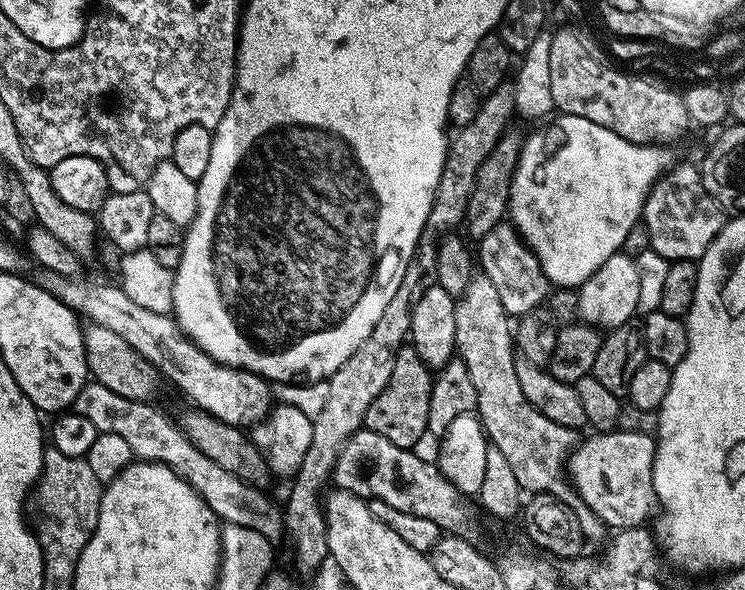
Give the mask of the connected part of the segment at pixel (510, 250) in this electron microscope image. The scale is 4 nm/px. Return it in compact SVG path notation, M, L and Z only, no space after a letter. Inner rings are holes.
M505 222L494 226L490 234L486 234L478 242L481 260L478 260L478 268L483 276L494 282L494 290L498 290L498 298L502 298L502 306L506 309L509 317L519 318L527 312L533 312L541 307L546 300L546 291L549 287L548 279L544 276L542 266L538 258L528 249L523 238L516 233L511 223ZM528 275L528 284L508 284L519 276Z

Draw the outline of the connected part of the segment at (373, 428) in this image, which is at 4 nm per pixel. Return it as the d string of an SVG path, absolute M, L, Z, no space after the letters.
M400 348L394 358L394 371L390 373L390 382L386 382L382 394L378 394L378 398L370 402L370 410L366 410L364 428L374 434L382 434L382 438L394 442L394 446L415 449L416 443L428 432L433 379L433 373L428 364L422 362L416 348Z

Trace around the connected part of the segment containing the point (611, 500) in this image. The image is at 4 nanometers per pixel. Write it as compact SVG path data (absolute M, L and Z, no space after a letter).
M596 432L573 448L566 475L582 502L586 502L609 529L638 528L647 525L658 508L652 477L655 461L656 442L649 433Z

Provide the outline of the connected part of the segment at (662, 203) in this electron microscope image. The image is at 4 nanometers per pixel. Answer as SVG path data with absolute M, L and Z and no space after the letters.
M677 162L657 180L644 203L642 223L650 234L650 249L669 262L691 260L699 262L710 242L724 229L726 213L702 182L695 163Z

